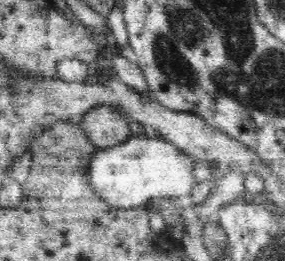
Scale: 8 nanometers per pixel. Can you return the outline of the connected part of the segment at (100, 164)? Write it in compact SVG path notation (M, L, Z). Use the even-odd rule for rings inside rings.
M137 131L122 143L106 149L97 149L88 160L86 175L90 179L90 187L105 203L111 204L112 207L129 210L143 207L145 203L159 197L176 201L179 196L189 195L191 188L197 187L200 182L193 175L194 161L195 159L189 153L183 152L179 147L164 141L159 136L148 138Z

